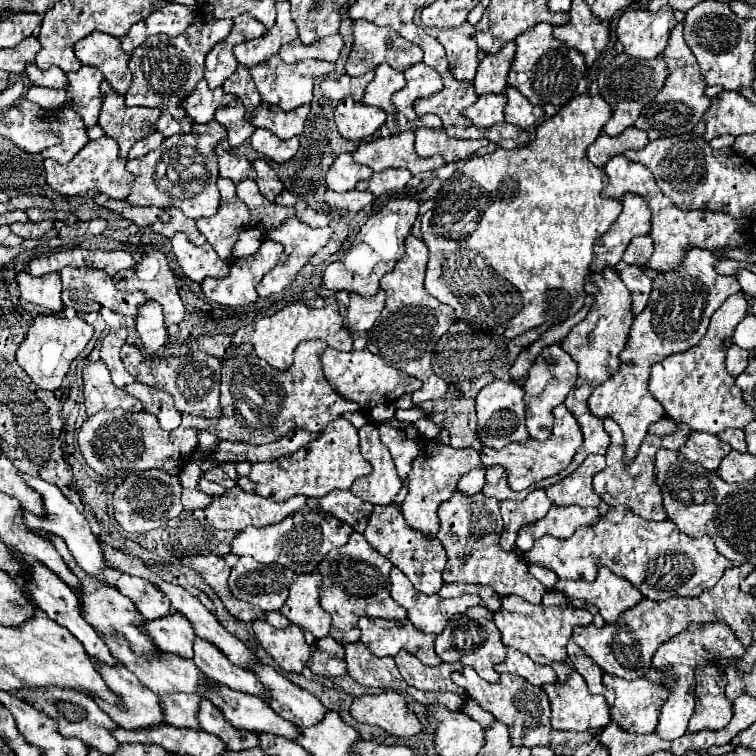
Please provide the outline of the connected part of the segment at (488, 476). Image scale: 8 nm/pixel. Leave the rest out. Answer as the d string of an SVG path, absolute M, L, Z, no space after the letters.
M501 466L486 467L483 494L485 494L485 496L493 496L493 498L497 498L497 500L505 500L505 498L521 500L521 498L525 498L523 492L513 492L513 490L509 490L507 472Z

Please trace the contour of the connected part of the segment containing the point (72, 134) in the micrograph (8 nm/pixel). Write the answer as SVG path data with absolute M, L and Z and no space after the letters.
M67 106L53 112L51 130L55 136L61 138L61 144L55 148L43 150L41 156L53 158L61 164L67 164L89 142L81 116L73 108L67 108Z

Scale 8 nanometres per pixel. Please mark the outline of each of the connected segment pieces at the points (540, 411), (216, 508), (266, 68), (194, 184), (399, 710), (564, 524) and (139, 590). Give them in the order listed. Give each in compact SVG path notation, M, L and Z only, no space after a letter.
M547 346L541 350L541 354L531 364L531 370L527 372L527 380L523 384L525 388L525 414L527 414L527 430L533 438L547 440L551 426L553 426L553 408L565 402L569 390L577 382L577 362L559 346Z
M233 486L229 490L225 490L223 496L215 496L213 502L205 508L207 514L207 522L219 530L245 530L247 526L267 526L267 524L277 524L283 518L287 518L289 514L297 512L299 508L307 506L307 498L303 496L293 496L287 502L273 502L269 498L245 492L241 486Z
M277 54L271 56L267 62L259 66L251 66L251 76L255 80L255 86L261 94L261 98L269 104L279 106L281 110L289 112L303 104L311 102L313 96L313 84L318 78L327 78L335 70L335 63L318 59L307 59L297 64L285 64Z
M219 122L193 124L189 134L177 134L165 138L163 144L135 160L127 160L127 170L135 176L129 202L135 206L177 206L185 216L197 220L217 214L219 190L217 190L217 154L215 146L227 138L227 130Z
M399 692L363 694L351 704L351 716L357 722L375 724L395 736L413 736L421 730L421 722L415 712L409 710L407 700Z
M553 506L545 518L533 522L533 526L523 526L517 536L517 546L525 552L533 548L533 542L545 534L555 538L571 538L571 534L581 526L591 526L599 520L597 508L583 508L583 506Z
M121 574L121 578L117 580L117 588L137 606L145 620L155 620L171 614L171 602L167 602L167 596L145 578Z

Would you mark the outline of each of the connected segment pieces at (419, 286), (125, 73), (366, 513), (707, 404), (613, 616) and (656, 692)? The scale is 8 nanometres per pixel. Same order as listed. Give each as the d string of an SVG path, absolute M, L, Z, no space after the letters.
M407 236L405 242L405 258L401 258L395 268L381 278L381 288L387 292L387 302L377 318L375 326L367 332L367 348L377 354L389 366L403 370L405 374L423 382L421 390L413 394L413 406L419 408L427 400L435 400L447 392L447 384L433 374L431 356L437 340L447 332L447 328L457 320L451 306L441 304L423 288L425 268L427 268L429 250L423 240L415 236Z
M89 34L75 44L75 56L81 64L103 70L103 78L117 94L125 96L131 86L131 72L127 68L129 54L119 50L119 40L111 38L111 34Z
M333 490L319 500L319 508L331 512L341 522L347 522L353 530L363 532L367 526L367 518L371 518L373 504L363 502L351 490Z
M743 292L727 298L727 302L711 316L707 334L691 350L671 354L651 368L649 392L663 404L669 418L683 422L697 432L721 434L727 428L745 428L755 420L755 412L743 402L743 392L735 386L735 378L725 370L725 352L731 346L735 326L747 316L747 300Z
M599 568L595 582L563 582L555 584L555 590L563 590L571 598L589 600L599 608L599 614L607 624L617 622L617 616L641 602L641 592L627 580L615 576L609 568Z
M603 674L603 686L615 692L615 704L611 708L611 720L631 734L651 734L657 726L661 706L667 698L667 690L649 682L647 678L621 680L611 674Z

